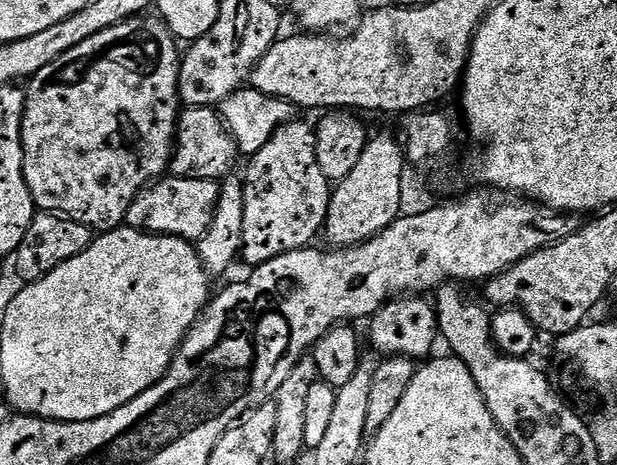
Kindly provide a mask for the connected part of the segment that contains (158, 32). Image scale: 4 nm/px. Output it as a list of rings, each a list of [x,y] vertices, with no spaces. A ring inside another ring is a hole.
[[[148,18],[128,19],[110,29],[102,29],[102,33],[94,33],[82,45],[74,45],[68,56],[50,61],[46,69],[26,83],[22,149],[24,176],[32,199],[40,211],[55,211],[91,227],[96,233],[114,231],[124,223],[134,197],[169,170],[176,145],[182,110],[178,87],[182,51],[176,48],[178,40],[163,19]],[[75,59],[81,63],[72,83],[76,107],[68,111],[68,62]],[[112,63],[121,63],[121,67],[116,68]]]

